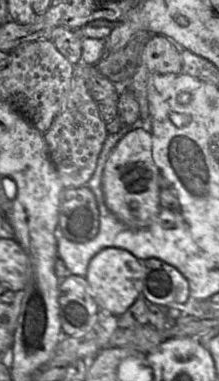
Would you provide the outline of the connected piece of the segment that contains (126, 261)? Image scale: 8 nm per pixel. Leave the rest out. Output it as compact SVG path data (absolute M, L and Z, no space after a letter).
M107 247L99 251L91 259L85 278L90 287L90 294L100 310L115 316L124 314L137 299L142 297L142 262L125 249Z

